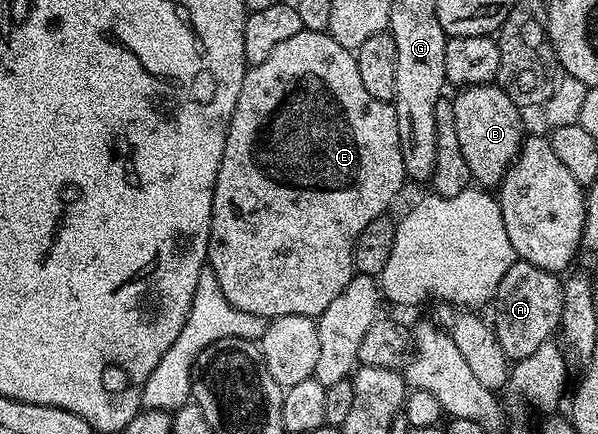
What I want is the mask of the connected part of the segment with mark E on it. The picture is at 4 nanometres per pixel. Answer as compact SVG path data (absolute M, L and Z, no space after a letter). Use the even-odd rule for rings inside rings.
M302 29L297 35L284 39L271 52L269 59L265 59L265 63L257 63L248 68L241 83L241 95L237 95L237 107L227 125L225 151L213 191L211 234L207 244L207 265L213 271L213 275L217 275L217 283L225 299L229 299L233 307L264 319L285 315L305 315L318 319L325 307L329 307L329 303L333 303L333 299L337 299L337 295L345 291L345 283L349 283L352 277L356 276L355 244L361 231L365 231L365 227L373 223L373 219L388 212L387 208L402 191L406 177L395 106L389 101L373 99L373 95L365 91L365 83L361 83L361 74L357 72L354 52L341 47L341 43L337 43L337 39L333 39L328 32L318 33Z

